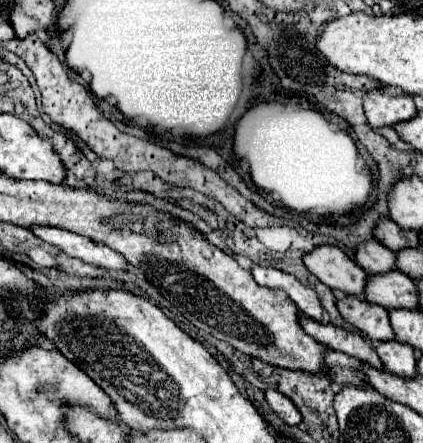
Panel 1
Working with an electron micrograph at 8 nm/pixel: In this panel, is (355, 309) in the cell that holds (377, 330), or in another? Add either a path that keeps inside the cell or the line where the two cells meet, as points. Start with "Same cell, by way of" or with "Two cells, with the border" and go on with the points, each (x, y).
Same cell, by way of (364, 323)

